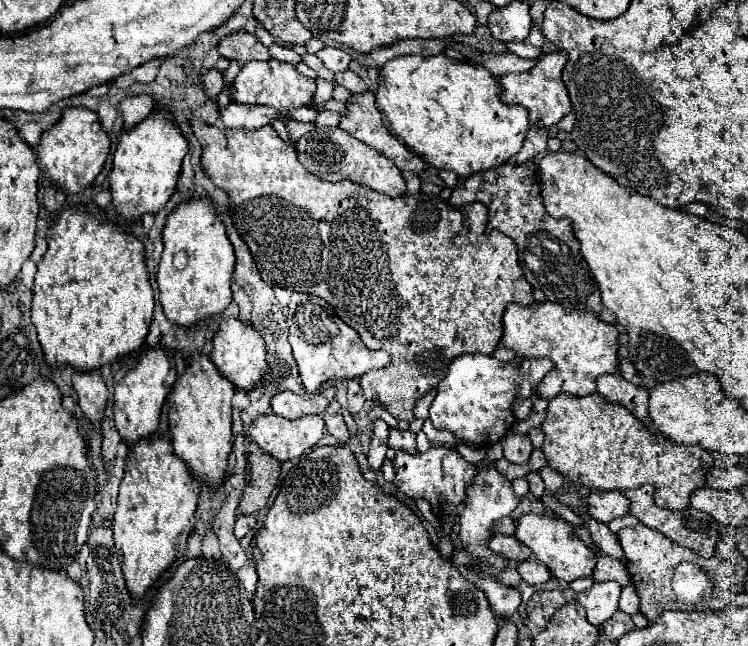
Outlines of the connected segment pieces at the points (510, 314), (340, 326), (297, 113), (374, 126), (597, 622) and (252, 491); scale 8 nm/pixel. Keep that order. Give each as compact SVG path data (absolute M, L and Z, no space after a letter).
M549 301L527 307L507 305L503 313L503 329L501 343L513 349L519 357L547 357L555 363L555 371L537 385L537 395L545 399L560 393L591 395L595 393L595 381L599 375L619 371L619 331L613 325L603 323L593 311L563 313L561 305Z
M303 295L303 299L299 303L291 303L289 305L289 339L291 339L291 347L293 347L293 357L301 375L301 381L305 385L305 389L309 393L315 393L321 383L329 381L329 379L355 379L365 375L367 371L373 369L381 369L391 358L388 353L382 350L369 350L363 341L359 339L359 335L347 325L343 323L333 311L329 315L321 313L317 297L311 295Z
M301 107L301 109L291 111L291 115L293 115L295 121L315 121L317 115L319 115L319 111L313 109L313 107Z
M371 91L363 95L353 95L353 101L349 103L349 115L341 119L339 127L389 157L401 171L413 171L419 175L427 169L425 161L409 151L403 143L399 143L383 125L381 113L375 105L375 95Z
M615 581L593 583L589 589L577 593L577 603L581 603L587 611L587 621L595 627L601 627L615 611L621 595L621 585Z
M261 449L249 453L247 471L245 471L247 487L243 489L239 499L239 511L243 515L253 515L263 507L267 507L269 495L277 485L279 469L281 463L271 455L263 455Z

